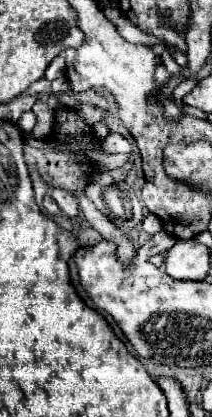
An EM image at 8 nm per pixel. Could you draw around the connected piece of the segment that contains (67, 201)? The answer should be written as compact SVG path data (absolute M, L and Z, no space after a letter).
M59 188L51 190L51 198L59 204L59 208L69 216L69 218L77 218L79 216L79 204L77 204L77 198L71 196L69 192L63 192Z

